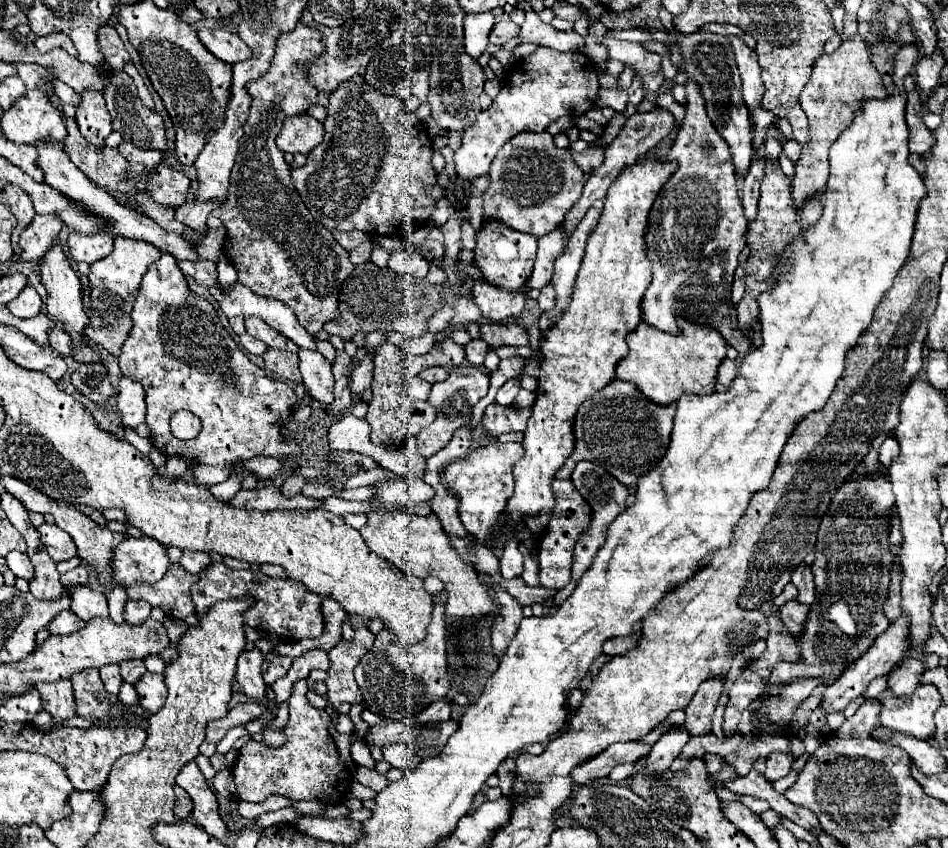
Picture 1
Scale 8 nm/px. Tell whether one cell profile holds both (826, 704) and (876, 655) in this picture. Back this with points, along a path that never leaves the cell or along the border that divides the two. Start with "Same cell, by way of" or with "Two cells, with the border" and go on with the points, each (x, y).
Same cell, by way of (838, 691)

